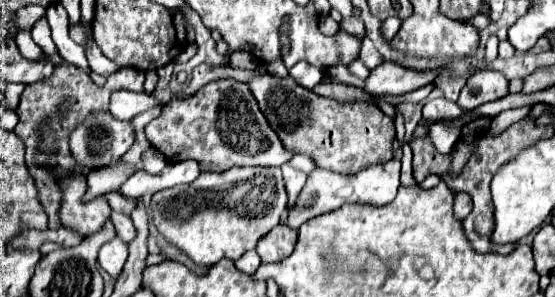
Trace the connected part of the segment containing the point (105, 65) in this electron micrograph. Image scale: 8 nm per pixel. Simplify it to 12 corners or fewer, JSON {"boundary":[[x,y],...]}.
{"boundary":[[84,27],[90,43],[86,51],[90,69],[98,75],[120,71],[120,65],[108,61],[94,43],[92,29]]}

